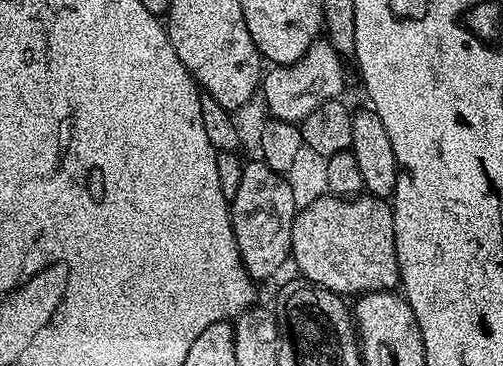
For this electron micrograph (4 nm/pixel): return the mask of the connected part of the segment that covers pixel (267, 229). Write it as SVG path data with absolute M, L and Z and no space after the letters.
M261 159L247 160L242 166L240 187L234 197L229 198L230 222L232 231L236 235L236 247L242 256L244 267L255 279L270 277L285 261L291 260L290 244L292 243L292 223L296 212L292 197L292 187L283 174L272 171Z

